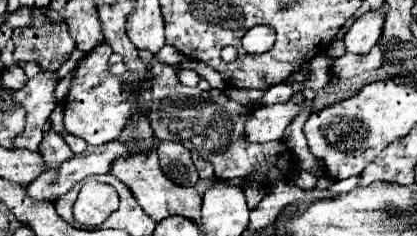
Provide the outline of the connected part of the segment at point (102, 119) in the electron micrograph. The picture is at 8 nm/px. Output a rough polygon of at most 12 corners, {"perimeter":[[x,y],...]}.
{"perimeter":[[97,44],[71,70],[65,132],[99,146],[135,112]]}

